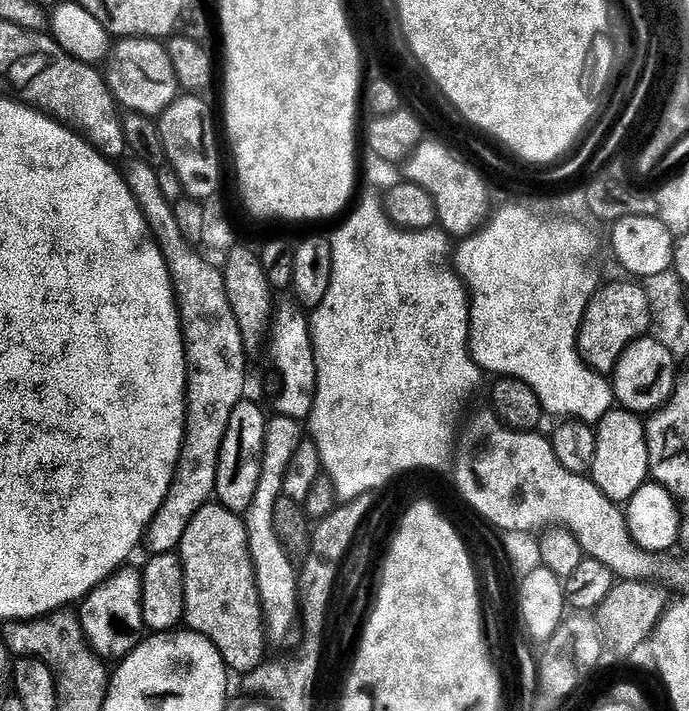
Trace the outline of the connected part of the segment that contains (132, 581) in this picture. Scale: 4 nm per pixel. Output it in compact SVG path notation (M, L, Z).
M138 567L120 568L86 596L78 610L92 649L106 660L120 660L133 651L147 631L144 612L144 575Z

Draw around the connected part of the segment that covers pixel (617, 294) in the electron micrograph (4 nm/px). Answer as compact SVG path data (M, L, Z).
M630 282L634 284L608 284L599 289L597 291L596 297L590 302L590 306L586 314L584 315L584 321L582 322L582 326L580 327L580 356L581 358L588 363L589 368L592 369L593 372L599 372L601 374L612 374L615 368L618 366L619 359L622 358L623 351L626 350L631 343L634 343L636 339L645 335L653 327L653 319L652 319L652 302L651 299L647 296L647 290L645 285L640 282Z

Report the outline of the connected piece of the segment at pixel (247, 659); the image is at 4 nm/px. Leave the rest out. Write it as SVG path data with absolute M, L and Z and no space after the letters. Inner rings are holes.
M209 502L203 504L194 514L194 518L190 522L190 526L186 530L184 540L179 546L179 553L184 561L184 597L186 599L186 624L191 631L197 632L199 636L204 636L210 642L214 642L216 649L224 656L224 661L228 663L229 669L233 673L236 672L252 672L264 660L264 655L268 652L270 644L269 633L266 632L260 636L260 618L265 615L264 605L256 608L256 595L260 593L259 585L252 588L252 576L256 573L256 568L248 568L248 560L252 557L251 549L244 552L244 534L248 531L248 525L240 528L240 524L236 524L236 520L232 520L232 515L228 516L230 510L219 502Z

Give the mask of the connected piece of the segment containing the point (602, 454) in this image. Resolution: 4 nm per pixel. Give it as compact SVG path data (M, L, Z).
M613 408L597 423L597 450L590 476L593 483L619 504L632 500L641 486L649 481L651 457L645 421L637 414L623 408Z

